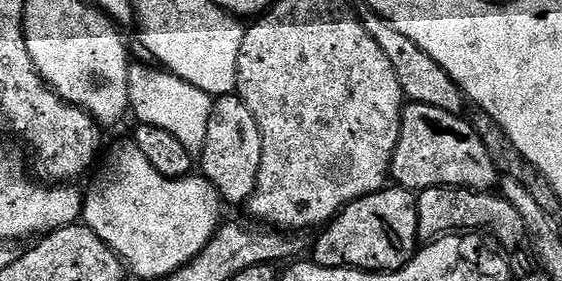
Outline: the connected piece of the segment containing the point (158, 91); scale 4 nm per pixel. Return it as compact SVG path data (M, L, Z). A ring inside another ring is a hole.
M134 62L129 68L129 109L138 124L167 129L194 157L200 156L211 125L211 109L215 99L169 70L157 65Z

